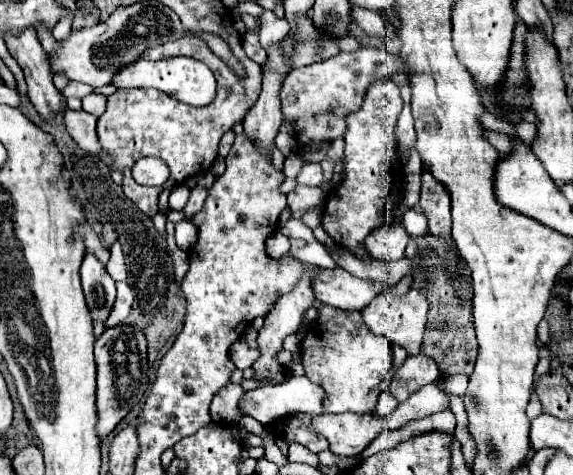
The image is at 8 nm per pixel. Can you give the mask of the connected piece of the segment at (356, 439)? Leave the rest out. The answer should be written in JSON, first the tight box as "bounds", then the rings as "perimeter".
{"bounds":[312,395,412,457],"perimeter":[[[412,395],[403,403],[399,403],[394,413],[388,415],[386,419],[376,417],[376,413],[368,413],[368,415],[352,415],[352,413],[328,415],[328,413],[320,413],[320,415],[312,417],[312,429],[316,431],[316,435],[322,435],[322,437],[328,439],[332,453],[336,453],[340,457],[348,457],[348,455],[362,453],[382,431],[398,429],[408,421],[412,421]]]}

